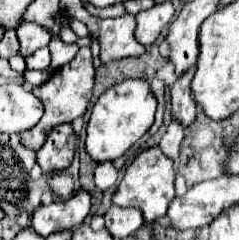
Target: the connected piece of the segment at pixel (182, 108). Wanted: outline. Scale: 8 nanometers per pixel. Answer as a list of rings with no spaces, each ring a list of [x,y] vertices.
[[[190,67],[188,71],[184,71],[184,75],[180,75],[170,89],[172,91],[172,117],[178,119],[182,125],[190,125],[198,113],[196,103],[192,99],[192,89],[190,89],[192,71],[196,71],[196,67]]]

